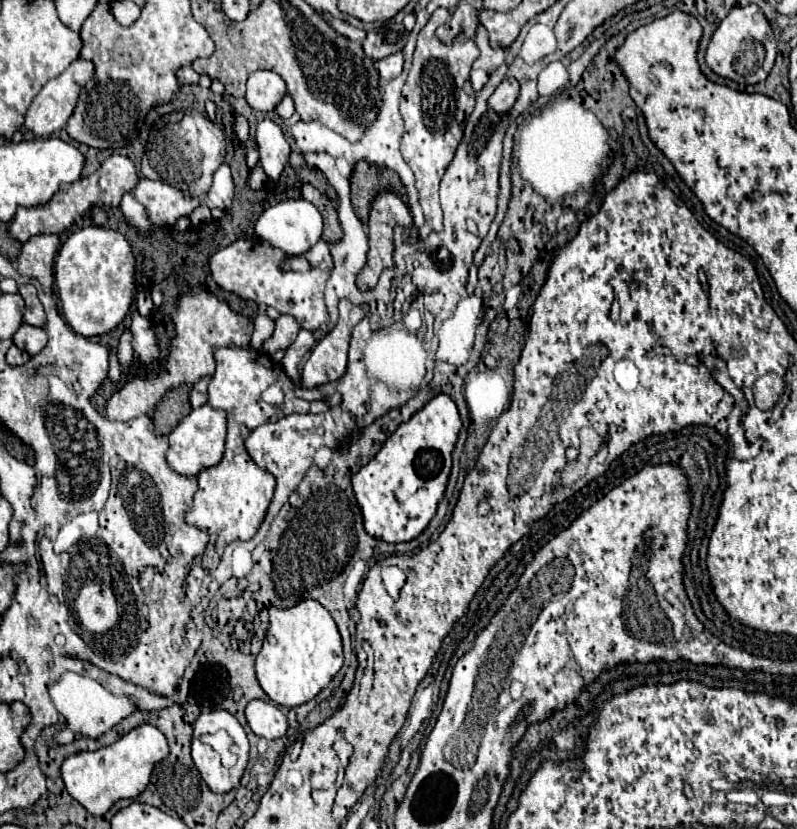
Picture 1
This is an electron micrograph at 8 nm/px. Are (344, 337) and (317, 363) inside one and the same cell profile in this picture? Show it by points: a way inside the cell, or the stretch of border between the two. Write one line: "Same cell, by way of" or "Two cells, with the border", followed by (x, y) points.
Same cell, by way of (325, 344)

